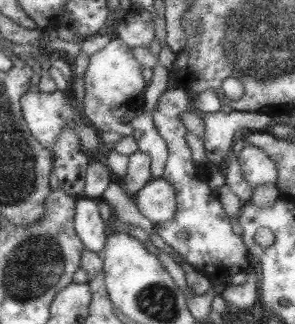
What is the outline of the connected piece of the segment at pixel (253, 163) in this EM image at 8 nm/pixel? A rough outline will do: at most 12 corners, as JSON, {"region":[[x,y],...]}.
{"region":[[248,143],[239,153],[251,187],[275,184],[278,164]]}

